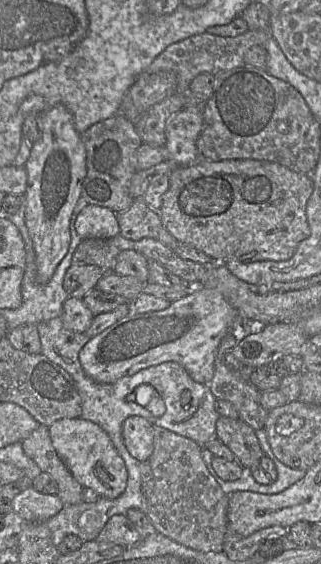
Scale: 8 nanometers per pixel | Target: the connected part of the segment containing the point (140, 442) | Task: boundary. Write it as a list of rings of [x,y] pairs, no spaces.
[[[143,417],[125,419],[122,435],[126,449],[132,457],[143,463],[149,461],[154,450],[153,426]]]

